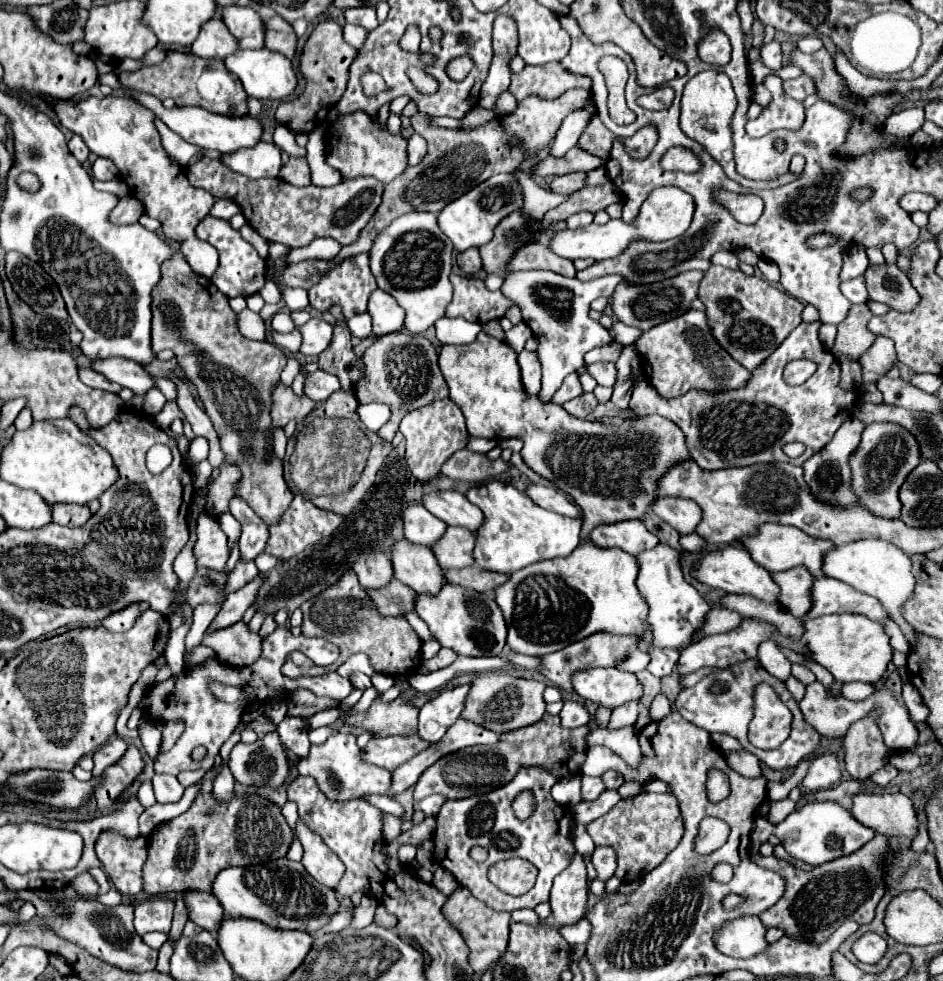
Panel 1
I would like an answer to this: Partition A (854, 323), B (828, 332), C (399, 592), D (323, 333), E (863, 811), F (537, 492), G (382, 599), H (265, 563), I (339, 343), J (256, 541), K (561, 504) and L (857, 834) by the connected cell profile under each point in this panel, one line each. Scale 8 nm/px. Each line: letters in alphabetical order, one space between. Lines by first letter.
A
B
C G
D
E
F K
H
I
J
L

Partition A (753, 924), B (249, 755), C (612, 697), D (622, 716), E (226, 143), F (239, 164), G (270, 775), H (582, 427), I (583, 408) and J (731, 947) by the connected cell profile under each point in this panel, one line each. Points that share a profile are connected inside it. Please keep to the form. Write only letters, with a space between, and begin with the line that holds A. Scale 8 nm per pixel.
A J
B G
C
D
E
F
H
I

